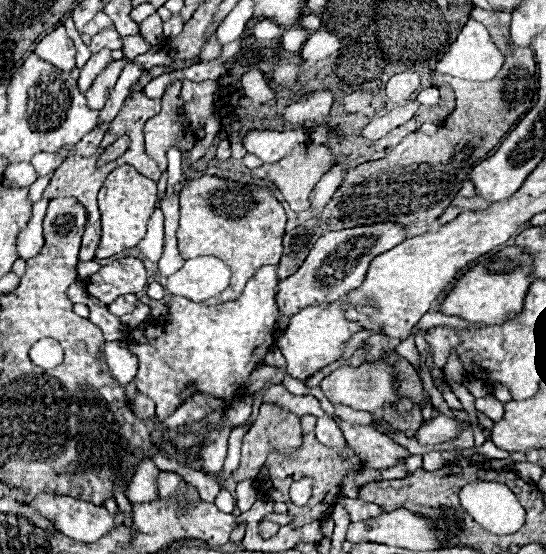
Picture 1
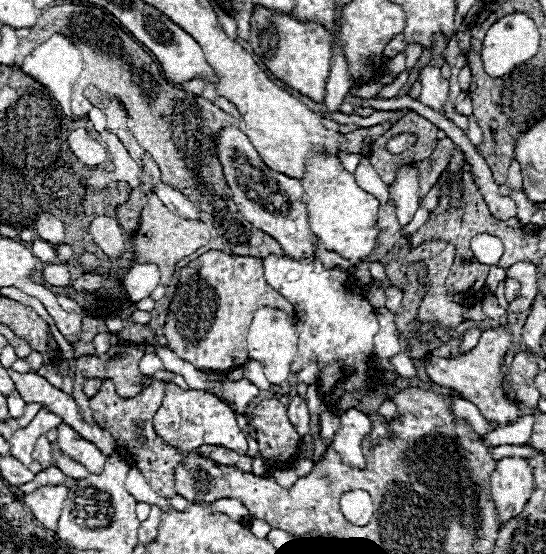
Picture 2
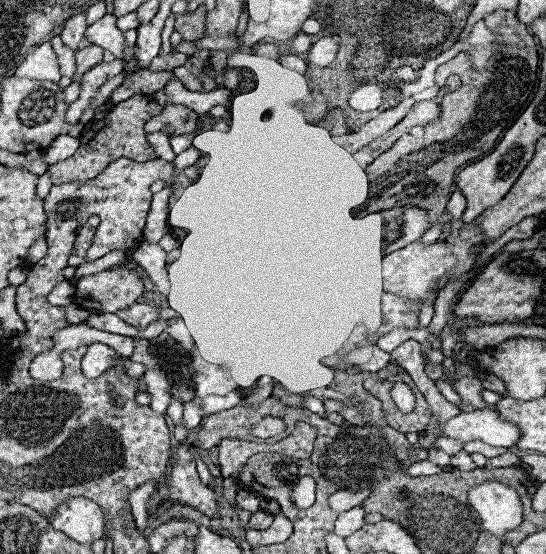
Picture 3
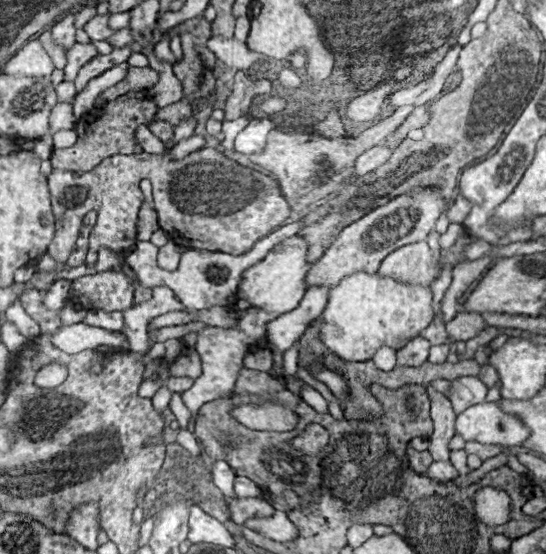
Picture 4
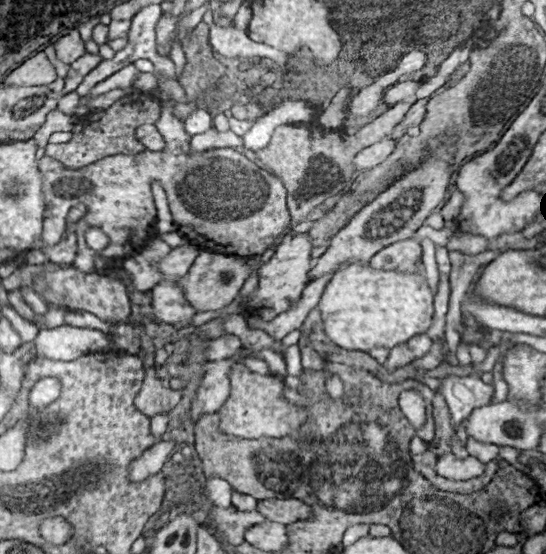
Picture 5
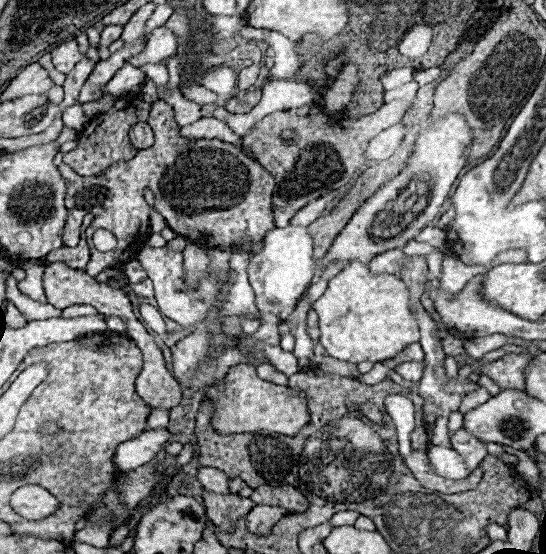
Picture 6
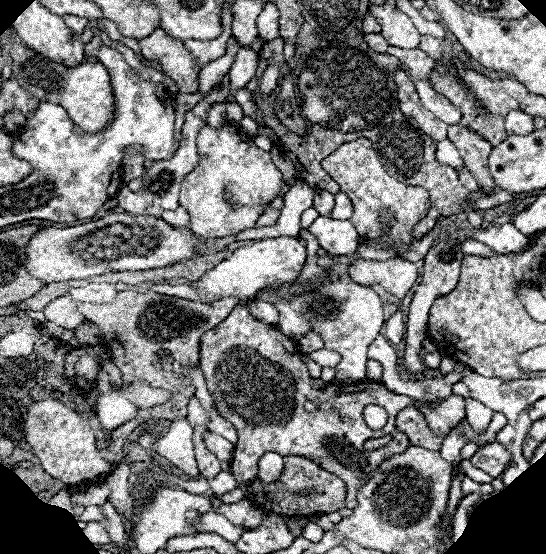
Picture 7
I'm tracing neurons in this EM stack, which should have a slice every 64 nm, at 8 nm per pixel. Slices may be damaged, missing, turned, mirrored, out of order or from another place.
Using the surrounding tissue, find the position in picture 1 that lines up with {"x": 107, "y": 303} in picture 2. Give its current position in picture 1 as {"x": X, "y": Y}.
{"x": 232, "y": 106}

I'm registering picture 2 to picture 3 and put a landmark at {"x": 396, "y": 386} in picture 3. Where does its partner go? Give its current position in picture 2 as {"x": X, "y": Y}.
{"x": 393, "y": 150}

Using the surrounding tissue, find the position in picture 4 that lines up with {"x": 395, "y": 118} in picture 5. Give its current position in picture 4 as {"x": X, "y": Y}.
{"x": 397, "y": 122}

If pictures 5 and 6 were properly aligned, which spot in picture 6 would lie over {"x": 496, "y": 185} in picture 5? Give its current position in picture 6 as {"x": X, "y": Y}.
{"x": 495, "y": 200}

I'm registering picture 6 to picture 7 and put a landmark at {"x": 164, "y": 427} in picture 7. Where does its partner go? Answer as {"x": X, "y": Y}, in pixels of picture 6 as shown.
{"x": 243, "y": 86}

